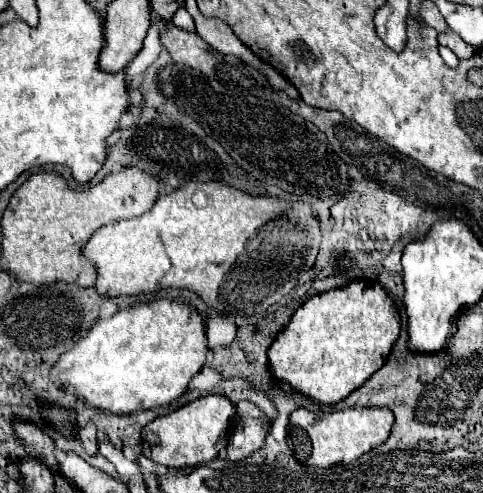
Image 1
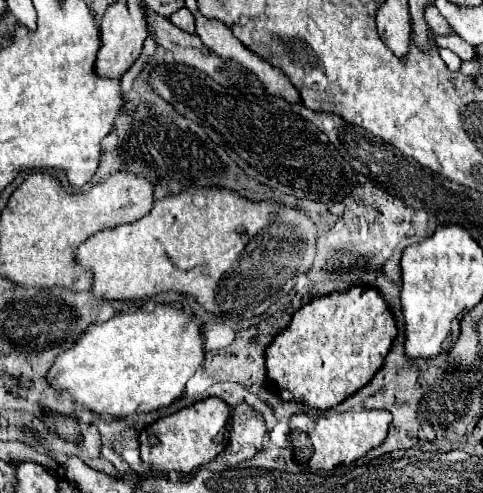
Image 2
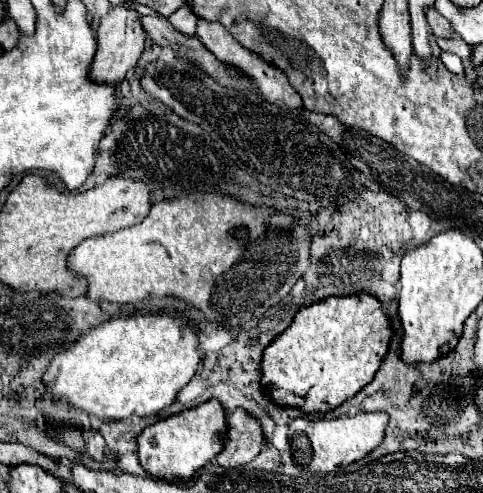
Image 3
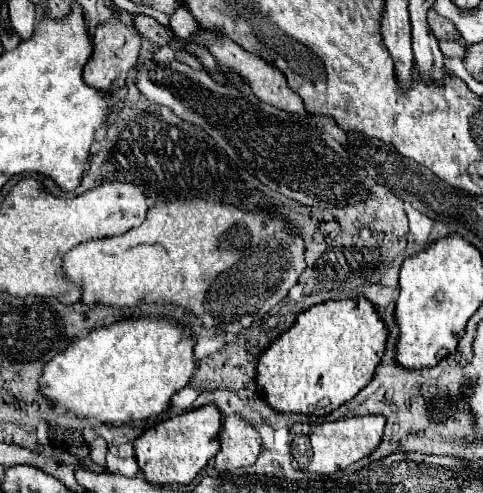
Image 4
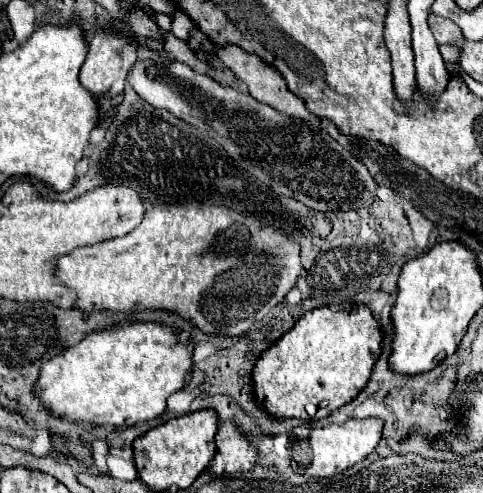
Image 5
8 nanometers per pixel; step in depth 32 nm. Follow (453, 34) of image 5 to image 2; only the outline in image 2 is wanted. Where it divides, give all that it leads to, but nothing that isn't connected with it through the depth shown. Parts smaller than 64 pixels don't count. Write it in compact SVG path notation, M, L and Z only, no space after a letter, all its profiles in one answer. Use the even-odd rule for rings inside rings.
M430 4L430 8L424 12L424 18L426 18L430 30L434 32L434 36L448 36L448 34L452 34L452 28L448 26L448 22L444 20L444 16L438 12L438 8L434 4Z

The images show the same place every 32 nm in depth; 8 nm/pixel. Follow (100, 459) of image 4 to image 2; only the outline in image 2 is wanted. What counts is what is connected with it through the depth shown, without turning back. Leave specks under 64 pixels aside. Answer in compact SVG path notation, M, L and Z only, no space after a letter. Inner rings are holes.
M88 428L86 432L84 432L84 448L88 450L88 454L92 456L92 458L100 458L102 454L102 436L100 436L100 432L96 430L96 428Z

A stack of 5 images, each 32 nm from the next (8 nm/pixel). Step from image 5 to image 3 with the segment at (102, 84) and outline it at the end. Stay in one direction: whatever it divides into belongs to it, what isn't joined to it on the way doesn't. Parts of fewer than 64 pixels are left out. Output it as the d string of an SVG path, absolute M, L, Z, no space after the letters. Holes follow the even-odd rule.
M112 6L110 14L100 20L96 30L96 54L88 68L88 78L96 84L122 84L128 74L128 68L134 68L142 50L144 50L144 32L138 22L138 14L134 10L126 10L122 6Z

